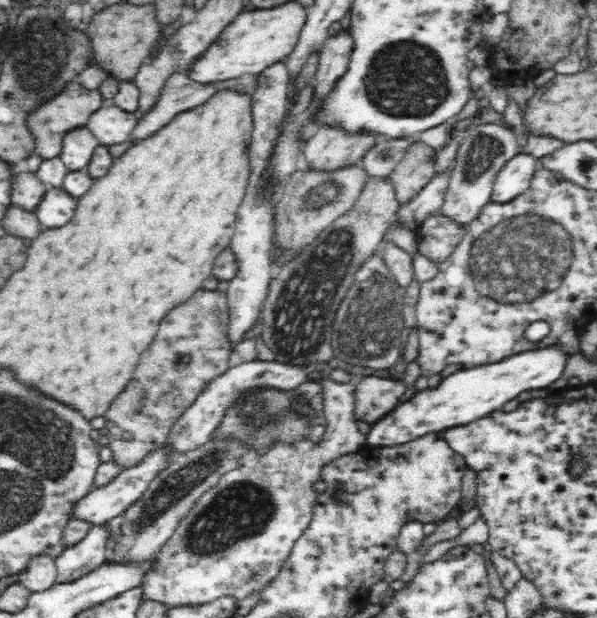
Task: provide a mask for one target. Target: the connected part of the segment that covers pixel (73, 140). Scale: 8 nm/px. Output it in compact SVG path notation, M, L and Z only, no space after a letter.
M85 127L75 129L64 138L60 158L69 171L86 169L93 157L99 140Z

